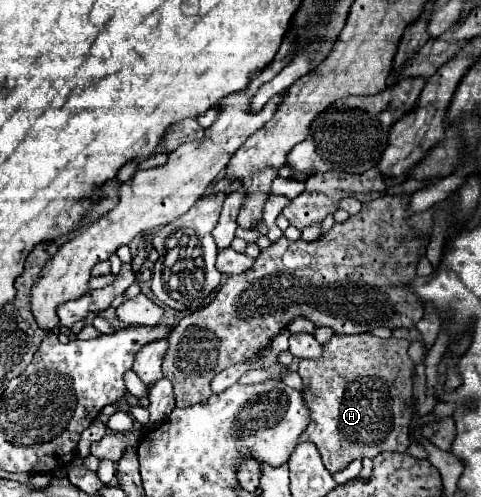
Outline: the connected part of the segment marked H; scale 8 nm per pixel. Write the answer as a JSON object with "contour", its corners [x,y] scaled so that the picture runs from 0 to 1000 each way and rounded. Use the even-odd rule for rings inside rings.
{"contour":[[[696,672],[676,696],[663,724],[626,724],[622,757],[630,761],[630,801],[647,845],[622,889],[651,889],[667,913],[672,938],[696,954],[717,946],[734,926],[780,922],[788,909],[846,909],[850,857],[859,845],[859,724],[846,712],[850,688],[830,680],[784,680],[775,672],[713,676]]]}

